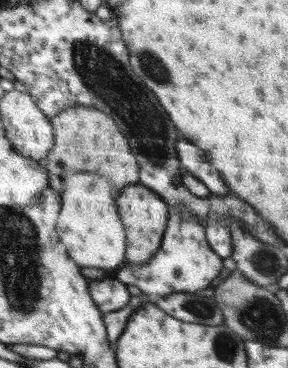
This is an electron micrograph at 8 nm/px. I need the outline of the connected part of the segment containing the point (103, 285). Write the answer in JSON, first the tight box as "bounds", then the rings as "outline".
{"bounds":[89,278,131,313],"outline":[[[102,278],[97,279],[96,282],[90,282],[89,292],[102,313],[125,308],[131,297],[127,291],[127,285],[117,279]]]}

